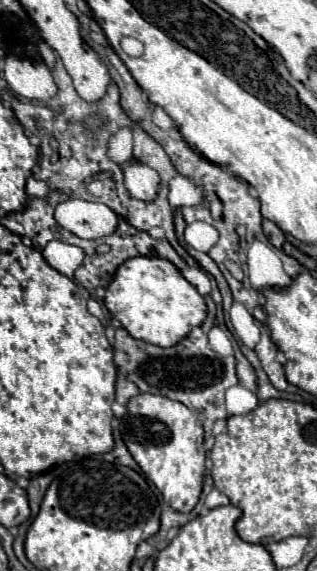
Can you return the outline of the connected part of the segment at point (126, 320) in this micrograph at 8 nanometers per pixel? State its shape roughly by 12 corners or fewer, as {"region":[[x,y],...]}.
{"region":[[165,258],[119,264],[105,306],[137,340],[175,346],[207,316]]}

